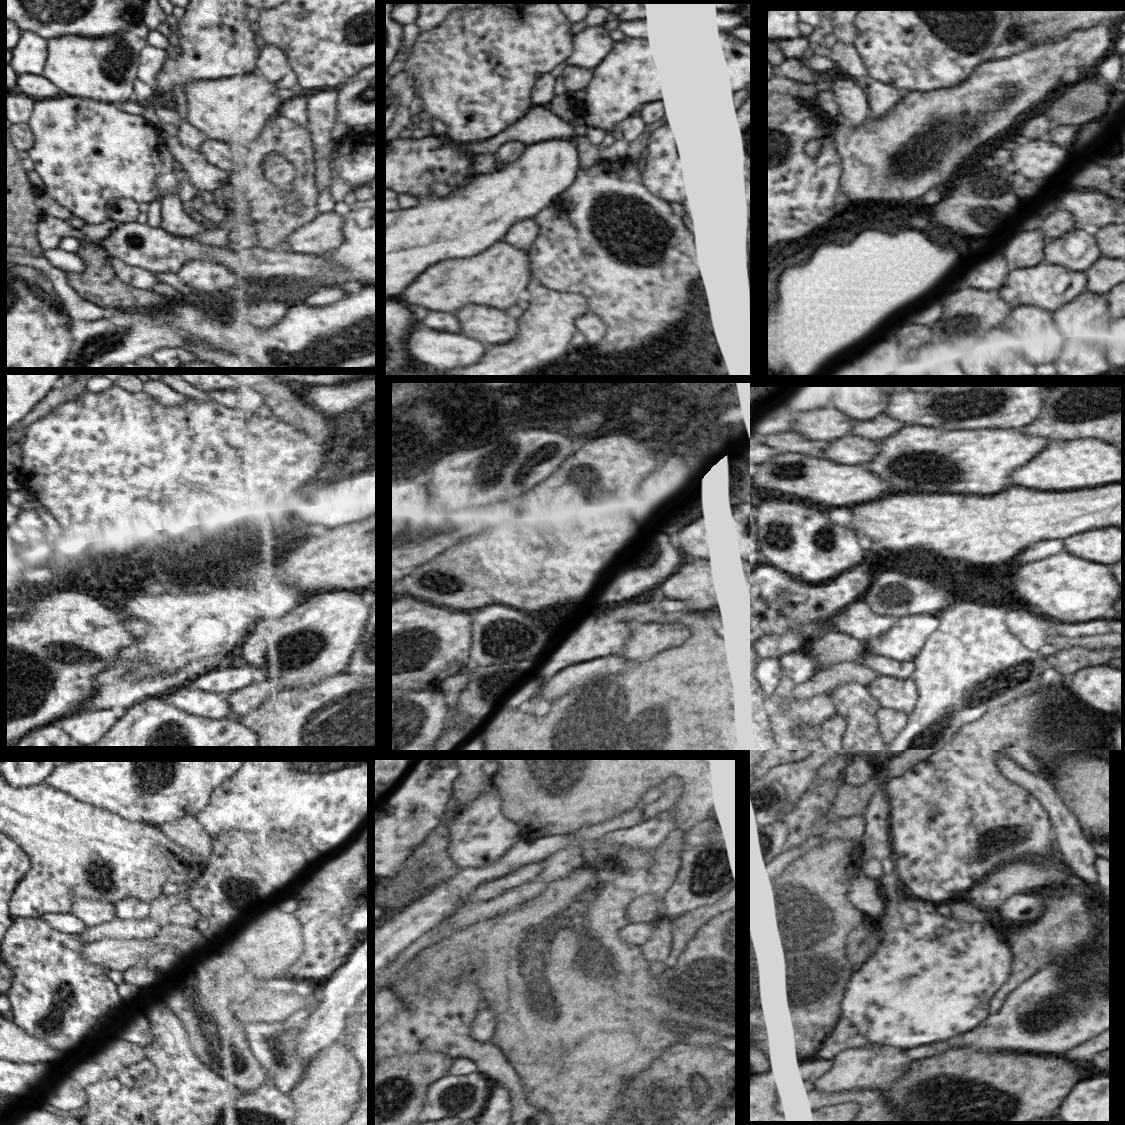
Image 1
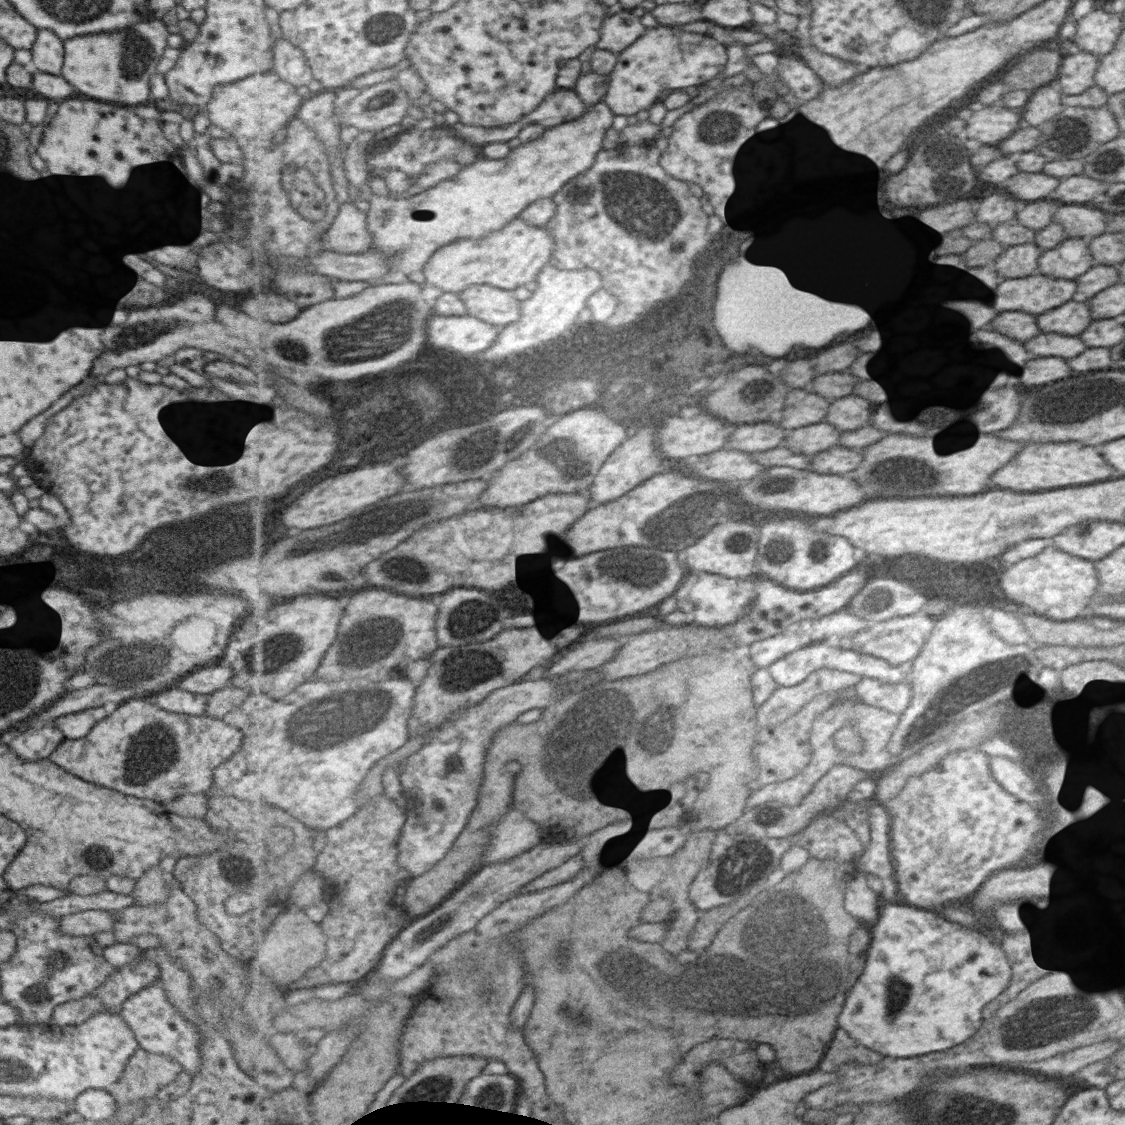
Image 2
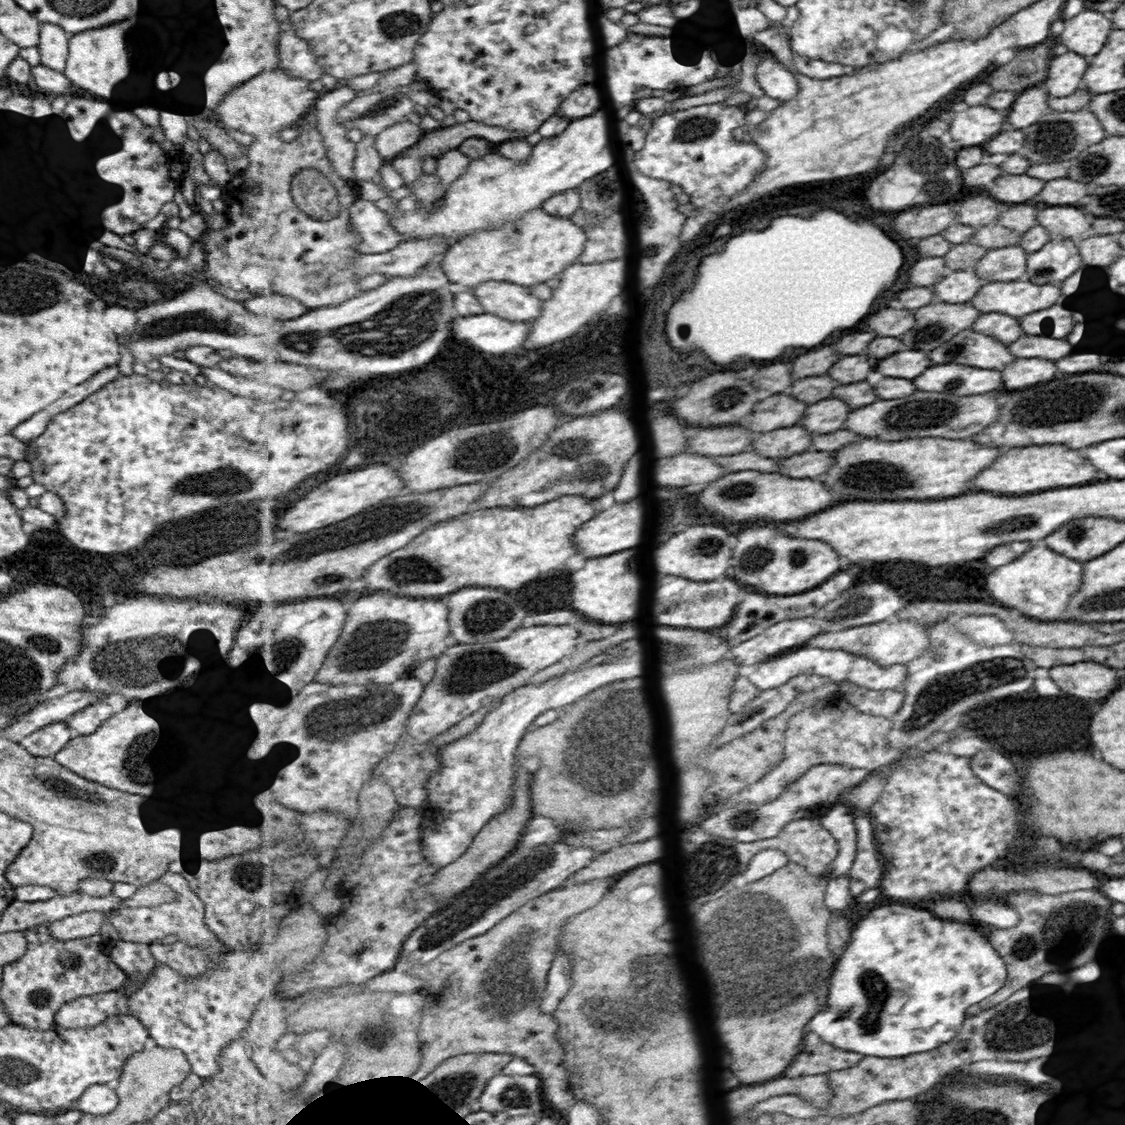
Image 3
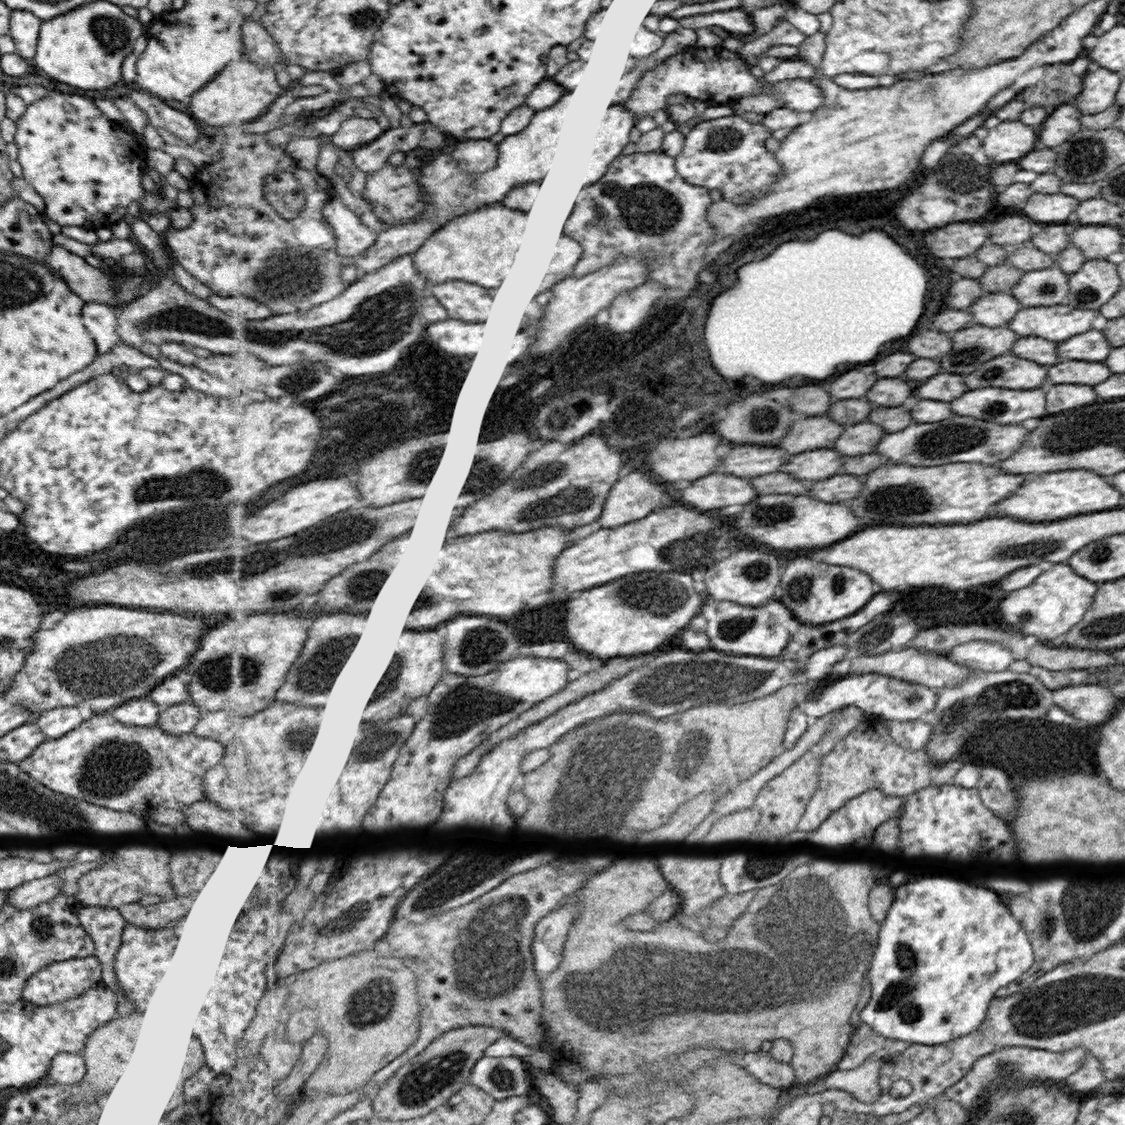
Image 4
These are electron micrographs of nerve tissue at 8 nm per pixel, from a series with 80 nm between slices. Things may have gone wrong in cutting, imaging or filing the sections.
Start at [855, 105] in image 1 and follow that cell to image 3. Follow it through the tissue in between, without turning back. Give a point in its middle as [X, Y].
[779, 83]

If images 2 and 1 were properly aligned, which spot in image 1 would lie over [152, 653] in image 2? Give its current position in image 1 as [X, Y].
[161, 654]

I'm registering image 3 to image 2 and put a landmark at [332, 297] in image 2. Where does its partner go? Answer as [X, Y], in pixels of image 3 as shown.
[344, 296]

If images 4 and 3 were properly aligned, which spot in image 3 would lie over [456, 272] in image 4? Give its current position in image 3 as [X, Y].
[492, 270]

